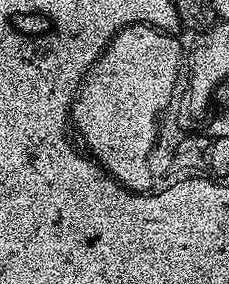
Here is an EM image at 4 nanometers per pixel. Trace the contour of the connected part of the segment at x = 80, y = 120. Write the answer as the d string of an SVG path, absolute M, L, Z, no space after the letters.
M129 25L110 41L109 49L90 69L86 84L71 106L71 124L99 165L104 161L126 161L126 147L149 148L154 141L154 113L172 97L177 58L176 43L153 25Z

